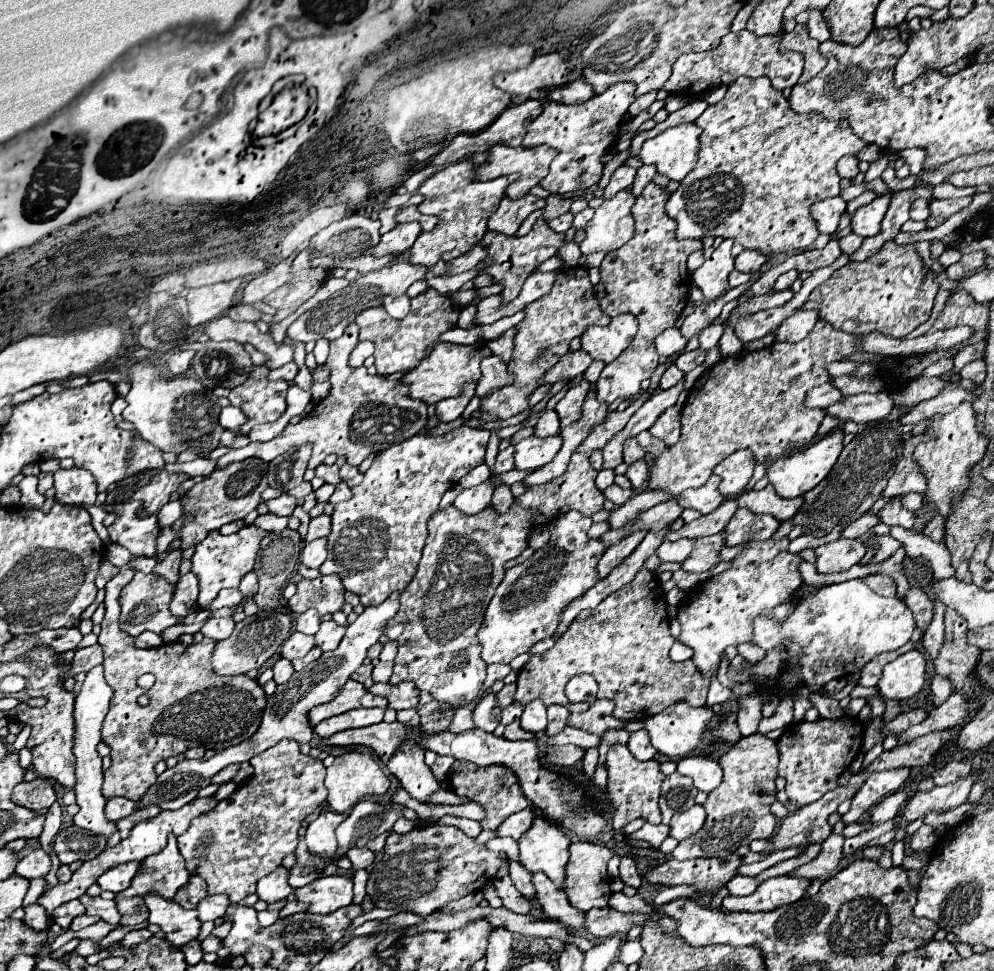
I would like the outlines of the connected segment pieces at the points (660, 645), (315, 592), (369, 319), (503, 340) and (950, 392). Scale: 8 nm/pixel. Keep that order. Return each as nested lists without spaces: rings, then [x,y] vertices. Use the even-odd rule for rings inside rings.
[[[640,569],[632,583],[608,595],[596,609],[582,611],[552,649],[534,655],[520,669],[514,701],[528,705],[534,699],[542,699],[546,705],[564,705],[572,713],[586,711],[590,703],[568,701],[564,687],[574,675],[588,673],[598,683],[596,697],[614,701],[614,717],[622,721],[644,721],[680,701],[702,707],[708,681],[700,677],[690,659],[672,663],[668,657],[674,637],[670,635],[664,597],[658,577],[648,569]]]
[[[322,575],[318,579],[302,579],[296,583],[298,591],[288,601],[292,613],[304,613],[314,607],[320,615],[336,613],[344,605],[344,585],[336,575]]]
[[[430,287],[412,299],[412,309],[402,321],[388,317],[384,307],[380,305],[380,307],[372,307],[372,309],[366,309],[364,313],[360,313],[356,317],[356,323],[360,327],[360,339],[372,341],[376,345],[376,351],[374,351],[376,363],[374,365],[378,369],[378,375],[388,377],[394,373],[408,373],[414,367],[418,367],[420,361],[426,357],[426,349],[432,343],[436,343],[442,333],[452,329],[456,325],[458,317],[460,317],[460,309],[456,309],[452,299],[448,295],[440,295],[436,289]]]
[[[514,328],[508,329],[508,331],[502,333],[498,339],[494,339],[494,341],[488,341],[488,345],[490,345],[490,351],[496,355],[496,357],[500,357],[504,363],[510,363],[510,353],[512,353],[512,349],[514,349]]]
[[[952,385],[952,387],[944,389],[938,397],[918,403],[910,413],[906,413],[906,415],[900,417],[900,423],[902,423],[902,425],[908,425],[908,423],[916,425],[918,421],[928,419],[930,415],[948,413],[948,411],[956,409],[956,405],[960,405],[962,401],[974,401],[974,399],[976,399],[976,393],[978,393],[978,389],[972,391],[972,393],[968,393],[968,391],[960,389],[958,385]]]

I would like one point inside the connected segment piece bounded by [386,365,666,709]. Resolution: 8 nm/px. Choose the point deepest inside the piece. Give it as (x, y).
(463, 562)

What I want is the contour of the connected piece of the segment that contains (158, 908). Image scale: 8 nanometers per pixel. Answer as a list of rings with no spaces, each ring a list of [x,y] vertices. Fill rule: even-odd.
[[[144,893],[144,901],[148,905],[150,923],[160,925],[160,929],[164,931],[166,939],[180,949],[182,945],[186,945],[188,941],[198,937],[200,931],[200,921],[196,917],[196,909],[184,909],[182,905],[178,905],[172,899],[164,899],[158,893]]]

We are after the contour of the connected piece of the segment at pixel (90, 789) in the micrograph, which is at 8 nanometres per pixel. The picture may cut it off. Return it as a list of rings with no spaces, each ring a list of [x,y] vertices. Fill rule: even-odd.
[[[96,665],[86,673],[86,679],[82,683],[82,689],[76,697],[76,707],[74,707],[74,719],[76,719],[76,745],[74,745],[74,757],[76,757],[76,777],[78,783],[74,785],[76,793],[76,803],[80,805],[80,811],[74,815],[74,823],[80,829],[88,829],[100,837],[110,837],[118,831],[116,823],[104,817],[104,807],[106,807],[106,797],[102,795],[102,759],[96,753],[96,745],[100,743],[100,729],[102,721],[110,709],[110,699],[114,691],[104,679],[104,665]]]

